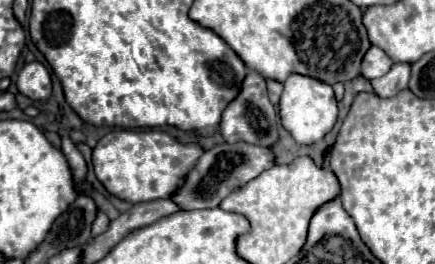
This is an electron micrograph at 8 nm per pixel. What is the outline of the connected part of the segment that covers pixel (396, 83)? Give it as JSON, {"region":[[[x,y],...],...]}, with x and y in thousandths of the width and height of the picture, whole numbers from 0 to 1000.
{"region":[[[908,235],[885,288],[862,295],[853,318],[857,318],[862,356],[871,356],[876,371],[894,371],[936,333],[940,288],[945,288],[945,242]]]}

